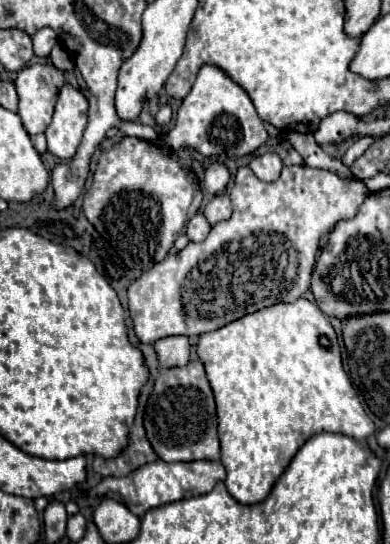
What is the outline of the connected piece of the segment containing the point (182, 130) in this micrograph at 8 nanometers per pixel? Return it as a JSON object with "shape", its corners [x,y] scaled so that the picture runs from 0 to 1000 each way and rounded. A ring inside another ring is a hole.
{"shape":[[[521,119],[495,164],[469,182],[469,193],[454,208],[449,233],[428,244],[423,263],[444,267],[444,274],[490,270],[526,289],[541,285],[587,285],[587,289],[628,289],[659,278],[669,267],[685,263],[685,241],[638,175],[597,153],[567,127],[546,119]]]}

